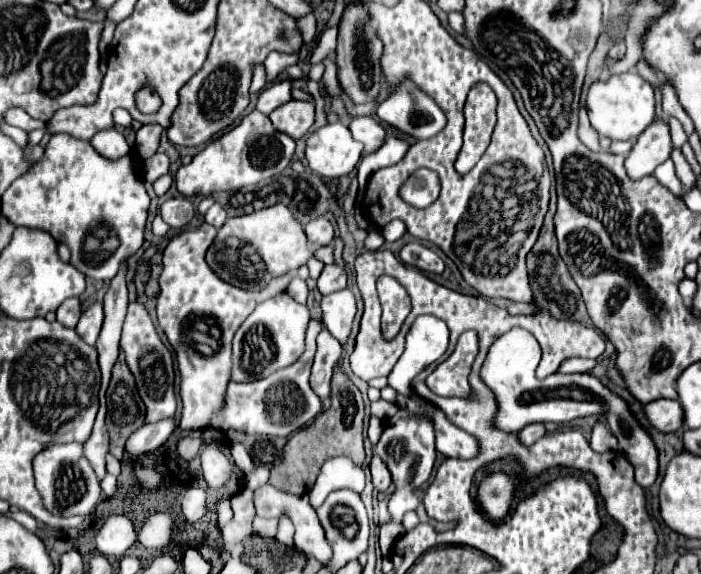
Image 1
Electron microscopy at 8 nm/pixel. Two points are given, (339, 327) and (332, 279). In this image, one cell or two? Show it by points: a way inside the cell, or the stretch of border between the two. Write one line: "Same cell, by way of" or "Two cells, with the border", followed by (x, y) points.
Two cells, with the border (323, 296), (330, 295), (335, 291), (340, 291), (341, 289), (347, 288)

